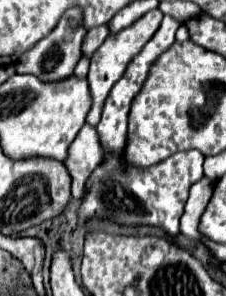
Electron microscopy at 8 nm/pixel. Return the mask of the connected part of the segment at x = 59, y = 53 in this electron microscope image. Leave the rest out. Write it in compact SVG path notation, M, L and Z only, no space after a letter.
M62 17L58 27L48 37L44 37L38 45L34 45L30 51L26 51L18 59L16 71L18 73L32 73L32 75L36 75L42 81L56 81L58 83L62 79L68 79L74 73L74 67L76 67L76 63L82 57L80 45L82 45L84 35L86 35L86 31L82 29L82 25L76 19Z

